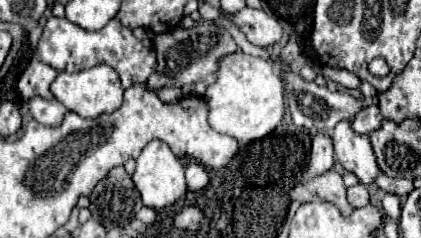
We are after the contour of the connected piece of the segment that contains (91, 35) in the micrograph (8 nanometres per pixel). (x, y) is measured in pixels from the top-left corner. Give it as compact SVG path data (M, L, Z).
M52 16L42 30L38 42L38 54L42 62L50 64L58 72L80 72L98 64L108 64L120 74L124 88L130 88L134 84L144 84L148 76L154 72L154 64L156 64L154 48L146 48L140 40L134 38L132 30L122 26L116 18L112 18L102 30L88 32L68 22L66 18Z

